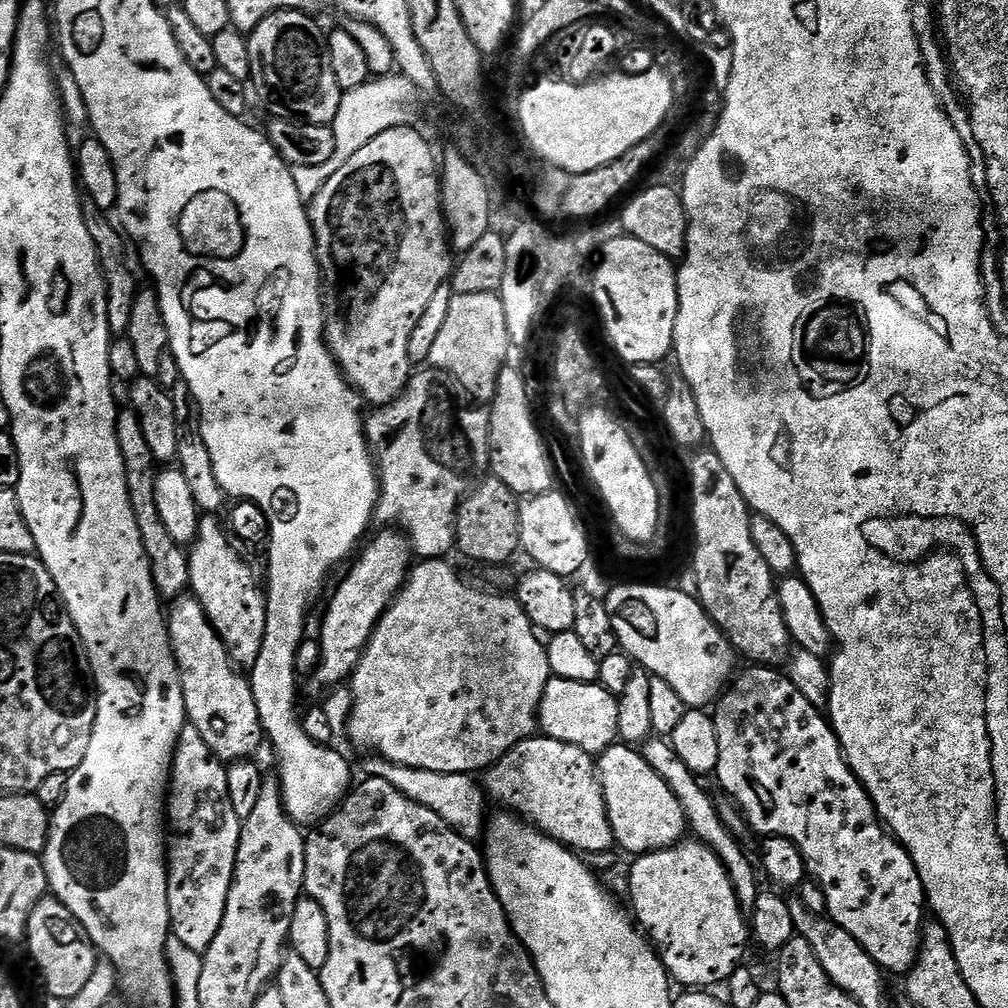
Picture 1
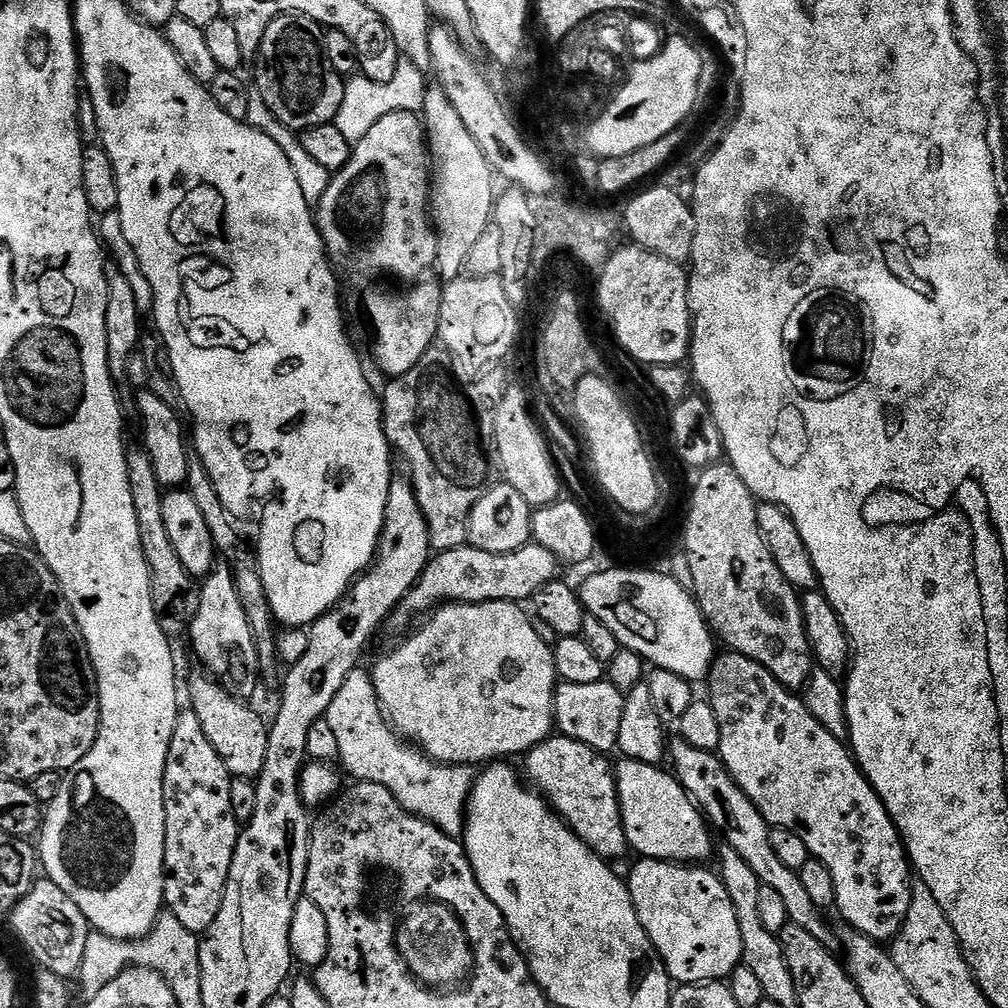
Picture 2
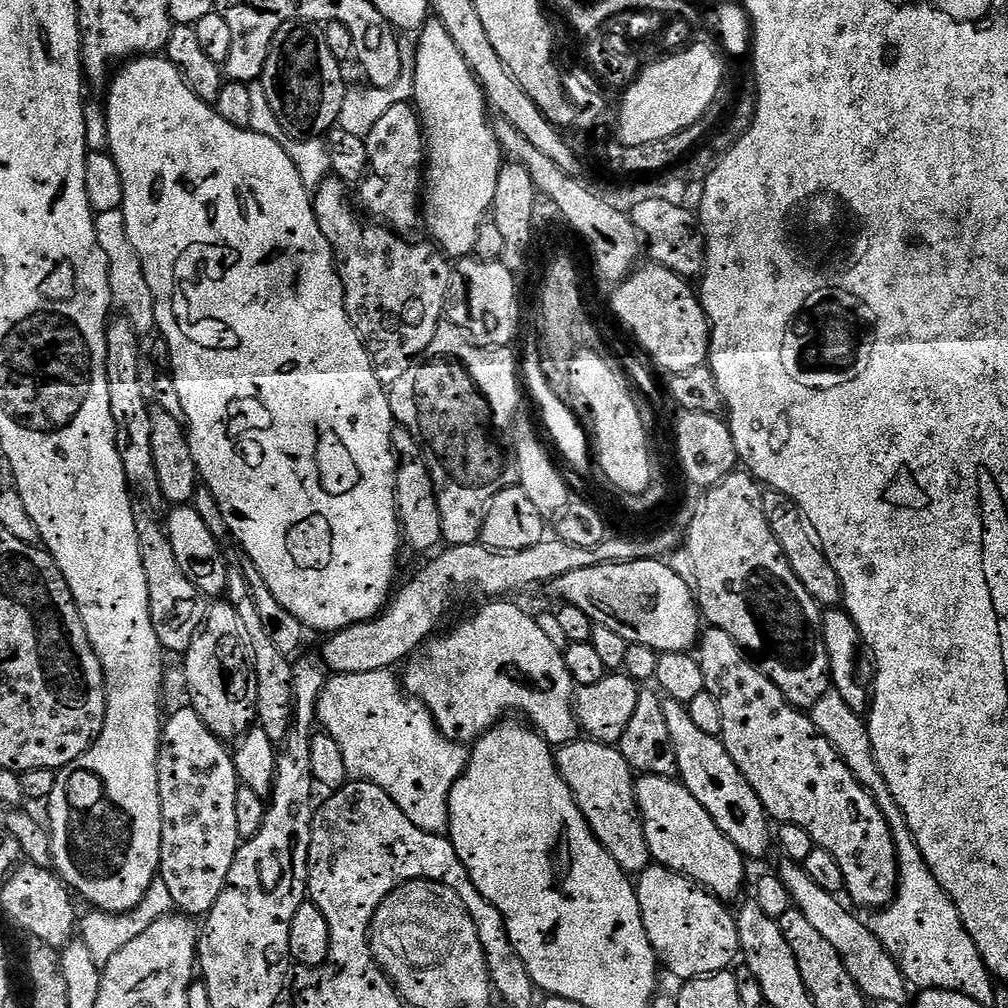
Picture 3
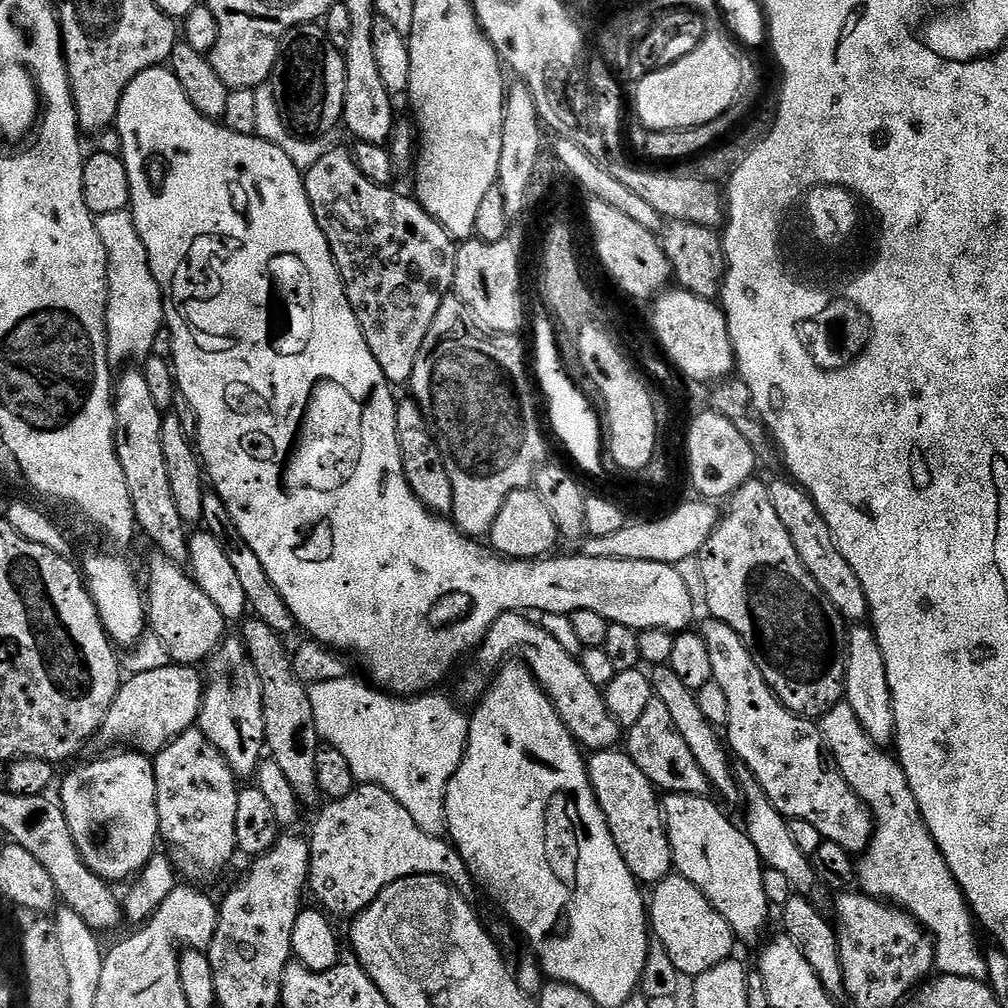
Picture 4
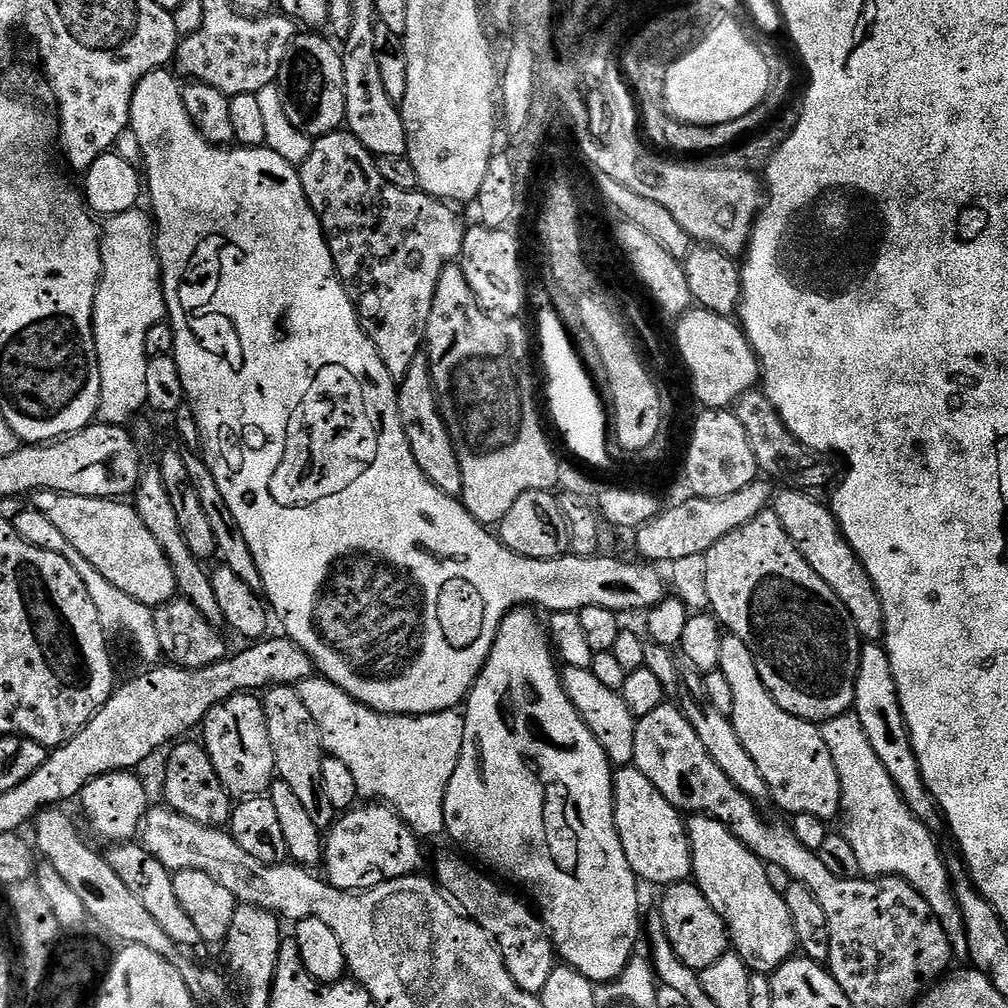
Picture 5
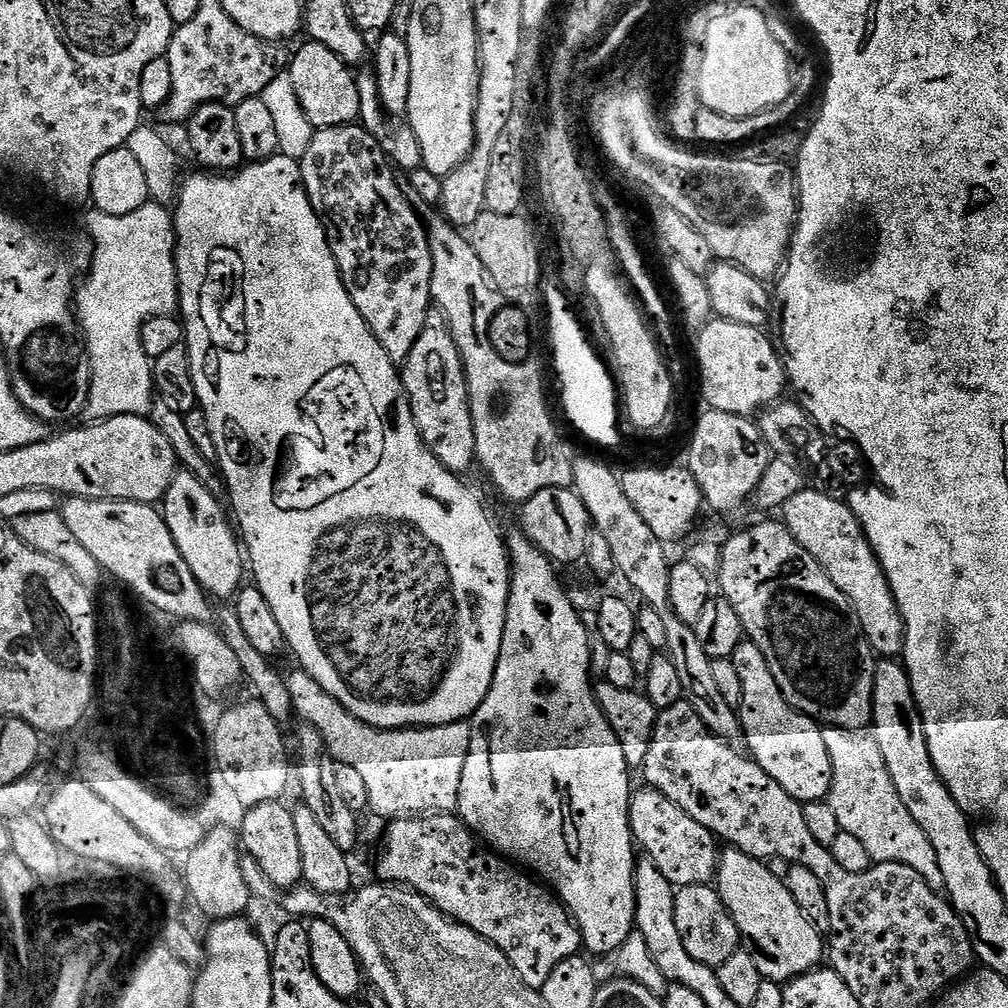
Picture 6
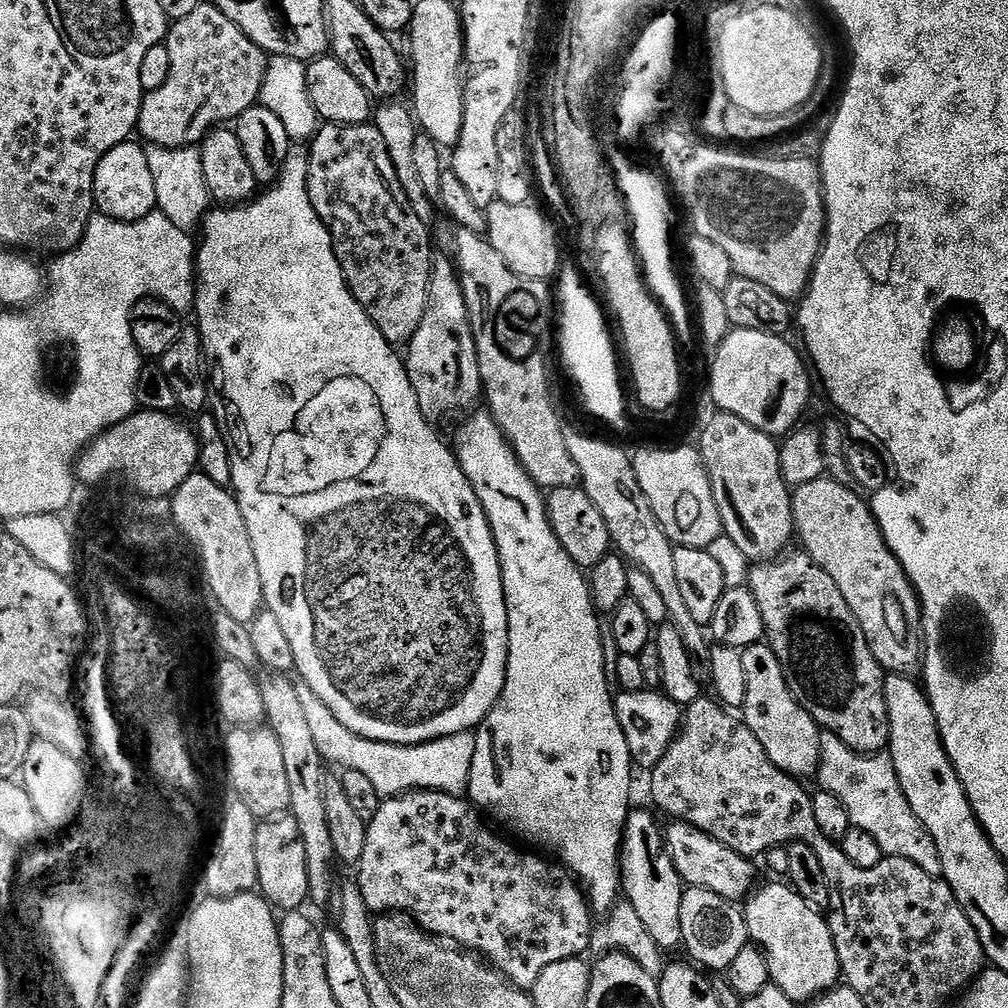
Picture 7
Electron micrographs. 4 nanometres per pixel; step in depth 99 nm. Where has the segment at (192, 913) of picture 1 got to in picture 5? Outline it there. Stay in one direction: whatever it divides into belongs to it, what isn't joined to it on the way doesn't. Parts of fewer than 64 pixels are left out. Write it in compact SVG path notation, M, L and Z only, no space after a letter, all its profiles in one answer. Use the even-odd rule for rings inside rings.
M200 742L184 743L177 743L171 749L173 752L168 756L168 765L164 768L163 803L173 812L182 814L199 824L227 825L234 807L234 800L222 786L222 782L214 770L214 762L210 762L208 749Z

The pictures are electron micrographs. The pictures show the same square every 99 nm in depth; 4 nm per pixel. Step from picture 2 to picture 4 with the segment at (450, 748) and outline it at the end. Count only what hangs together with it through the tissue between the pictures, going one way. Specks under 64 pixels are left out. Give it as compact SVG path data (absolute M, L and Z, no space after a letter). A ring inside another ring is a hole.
M508 612L498 617L494 626L490 626L483 644L474 653L476 672L470 673L468 680L461 682L461 694L466 699L472 700L471 702L479 701L486 691L484 676L495 677L501 665L511 657L508 655L513 652L516 655L513 657L519 658L528 665L532 675L540 683L540 689L552 699L556 712L581 749L605 752L608 748L616 748L619 740L620 743L622 740L622 729L609 714L603 691L598 686L594 686L590 678L586 678L586 670L582 670L577 657L567 653L561 643L556 642L539 623L531 624L524 616L527 615L520 612Z

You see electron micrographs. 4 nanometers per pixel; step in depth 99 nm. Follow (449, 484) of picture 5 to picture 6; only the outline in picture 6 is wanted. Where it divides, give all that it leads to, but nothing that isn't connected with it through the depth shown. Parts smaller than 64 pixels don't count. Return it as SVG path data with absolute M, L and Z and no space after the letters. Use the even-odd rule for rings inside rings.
M429 315L426 326L422 326L422 334L418 334L418 342L414 342L414 350L410 350L410 358L406 358L402 366L402 379L414 422L428 449L446 470L465 474L474 468L476 443L464 359L443 315Z

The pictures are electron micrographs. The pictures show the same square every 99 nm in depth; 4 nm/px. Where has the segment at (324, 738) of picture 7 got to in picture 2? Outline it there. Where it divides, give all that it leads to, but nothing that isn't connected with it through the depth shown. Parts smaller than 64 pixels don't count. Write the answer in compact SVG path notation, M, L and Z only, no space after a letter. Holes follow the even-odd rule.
M357 670L350 674L350 678L346 678L342 690L338 690L338 694L334 694L334 702L330 702L330 710L326 718L338 738L341 761L346 762L352 756L352 764L356 768L384 768L388 764L388 759L392 756L392 780L390 779L388 784L390 794L394 794L398 803L412 816L421 816L423 820L430 821L434 826L438 826L438 830L445 832L447 836L463 837L468 798L472 795L472 785L474 783L473 765L437 764L415 743L404 738L396 738L396 741L392 744L394 729L386 719L379 702L376 701L376 691L372 685L372 677L367 671Z

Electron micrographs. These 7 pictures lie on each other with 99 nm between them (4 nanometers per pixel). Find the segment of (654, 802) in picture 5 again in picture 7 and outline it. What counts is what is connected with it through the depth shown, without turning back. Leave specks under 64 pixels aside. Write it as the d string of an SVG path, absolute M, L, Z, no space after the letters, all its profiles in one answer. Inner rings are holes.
M672 822L669 825L669 828L667 825L663 829L664 842L687 887L714 890L714 894L733 902L743 901L753 891L757 883L756 868L749 857L730 850L730 846L722 846L722 842L710 838L710 834L694 826L683 822Z

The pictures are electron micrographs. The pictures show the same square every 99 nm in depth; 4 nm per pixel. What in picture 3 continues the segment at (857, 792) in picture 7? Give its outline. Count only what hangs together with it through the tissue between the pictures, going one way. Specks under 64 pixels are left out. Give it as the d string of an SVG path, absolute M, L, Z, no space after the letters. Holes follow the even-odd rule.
M830 690L814 702L810 710L814 726L827 738L830 746L846 762L850 774L876 800L882 810L886 822L892 828L892 837L896 843L896 861L900 867L900 883L896 885L896 899L879 913L870 927L874 935L882 942L882 946L894 958L894 962L902 970L905 981L916 990L937 988L961 992L974 998L982 1006L996 1003L994 977L984 964L982 954L978 954L978 946L974 946L974 938L964 928L962 918L958 914L958 906L946 894L946 890L934 878L930 866L926 866L926 858L922 858L922 850L918 850L918 842L912 836L910 826L894 800L874 758L872 734L868 730L865 717L861 713L850 710L842 694Z

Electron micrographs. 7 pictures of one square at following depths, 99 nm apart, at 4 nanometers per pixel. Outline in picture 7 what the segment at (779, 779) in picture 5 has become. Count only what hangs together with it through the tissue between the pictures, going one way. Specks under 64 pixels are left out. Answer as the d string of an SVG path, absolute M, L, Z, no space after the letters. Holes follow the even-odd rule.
M767 642L752 644L742 651L742 667L746 673L746 702L742 709L744 725L758 742L762 742L762 750L770 754L770 762L774 762L778 770L797 778L815 777L820 767L822 729L794 698L786 674L782 674L778 654L774 654Z

